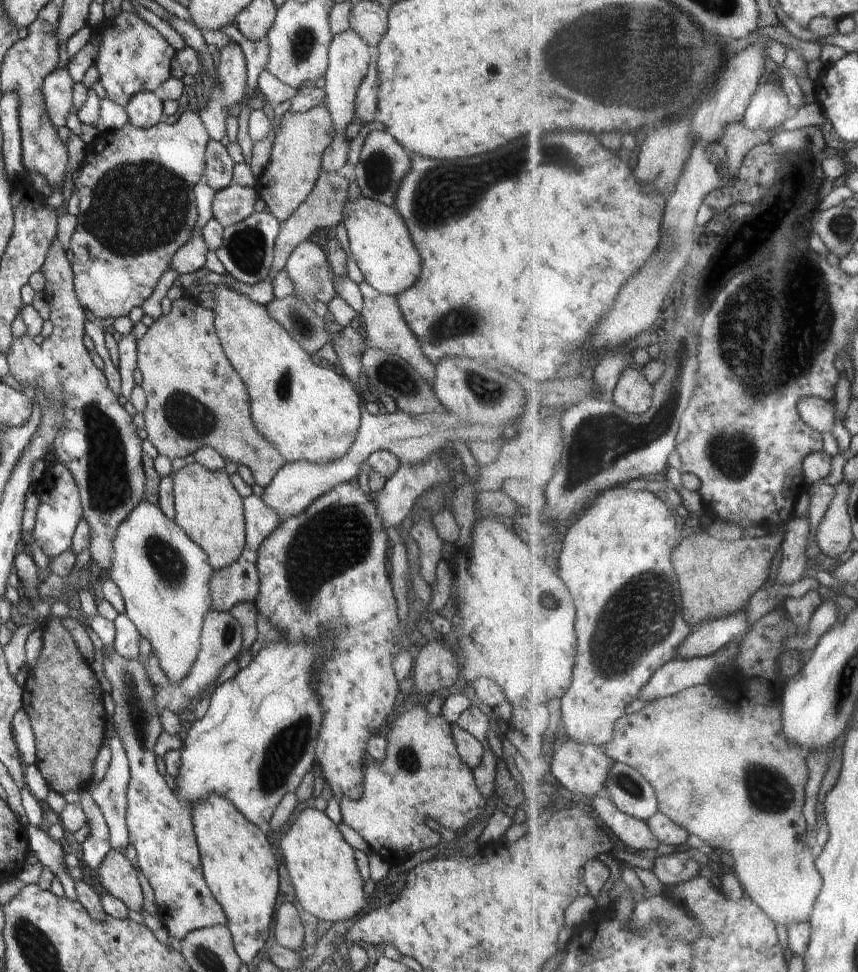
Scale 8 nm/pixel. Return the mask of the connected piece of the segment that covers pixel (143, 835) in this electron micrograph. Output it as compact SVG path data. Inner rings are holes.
M114 650L110 653L104 651L104 672L112 687L112 700L115 705L113 716L114 727L117 728L119 738L124 744L125 754L129 761L129 784L127 787L126 825L129 829L129 844L134 846L138 853L138 866L148 879L158 907L158 918L166 927L172 939L182 941L190 932L205 927L217 925L227 926L227 917L222 906L213 898L210 888L203 878L197 839L195 836L190 807L182 802L167 786L165 778L161 776L156 766L156 756L152 747L156 745L160 734L164 732L161 722L156 716L153 700L153 689L147 680L146 672L139 661L125 660Z

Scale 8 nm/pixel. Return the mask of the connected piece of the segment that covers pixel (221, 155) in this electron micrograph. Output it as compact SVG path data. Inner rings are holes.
M209 140L205 151L205 172L202 180L214 191L230 187L235 163L220 142Z

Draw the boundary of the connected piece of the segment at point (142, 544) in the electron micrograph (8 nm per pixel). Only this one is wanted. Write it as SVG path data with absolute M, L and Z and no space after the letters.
M143 500L118 526L113 539L111 580L118 586L125 605L124 615L134 624L141 637L150 642L161 670L172 683L181 682L196 661L205 615L212 608L209 583L213 569L207 555L156 505Z

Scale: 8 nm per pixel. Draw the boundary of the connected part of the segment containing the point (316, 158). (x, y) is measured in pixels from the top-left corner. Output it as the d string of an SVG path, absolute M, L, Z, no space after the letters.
M324 100L323 104L303 114L287 111L280 122L268 167L255 184L256 193L264 200L270 213L282 223L308 199L321 174L321 157L332 144L336 130Z

